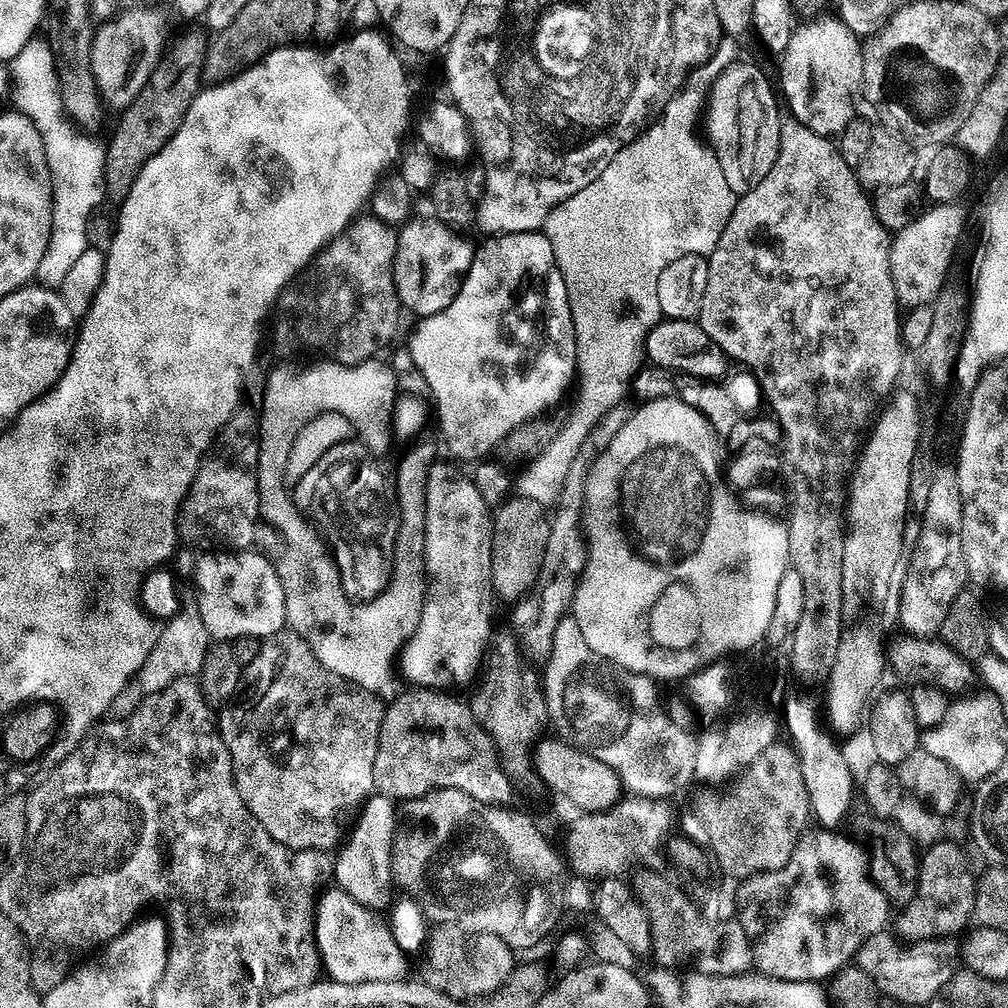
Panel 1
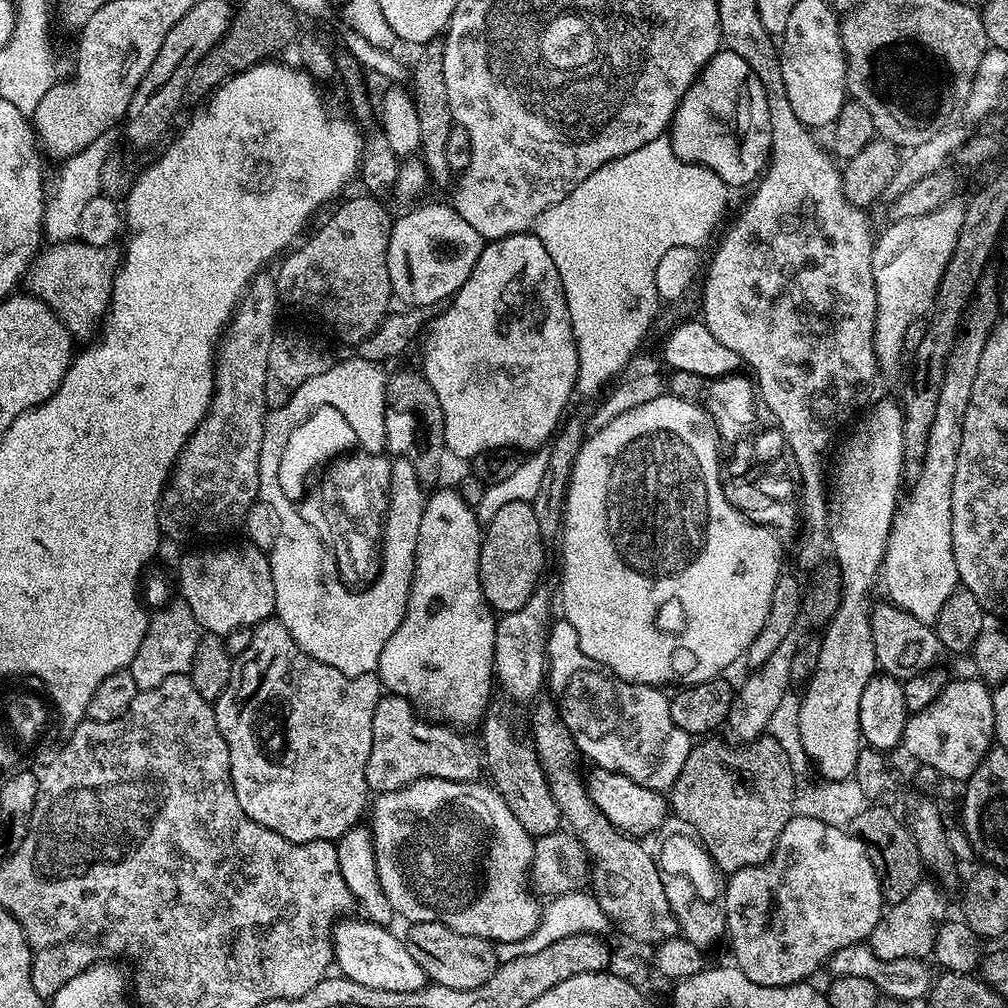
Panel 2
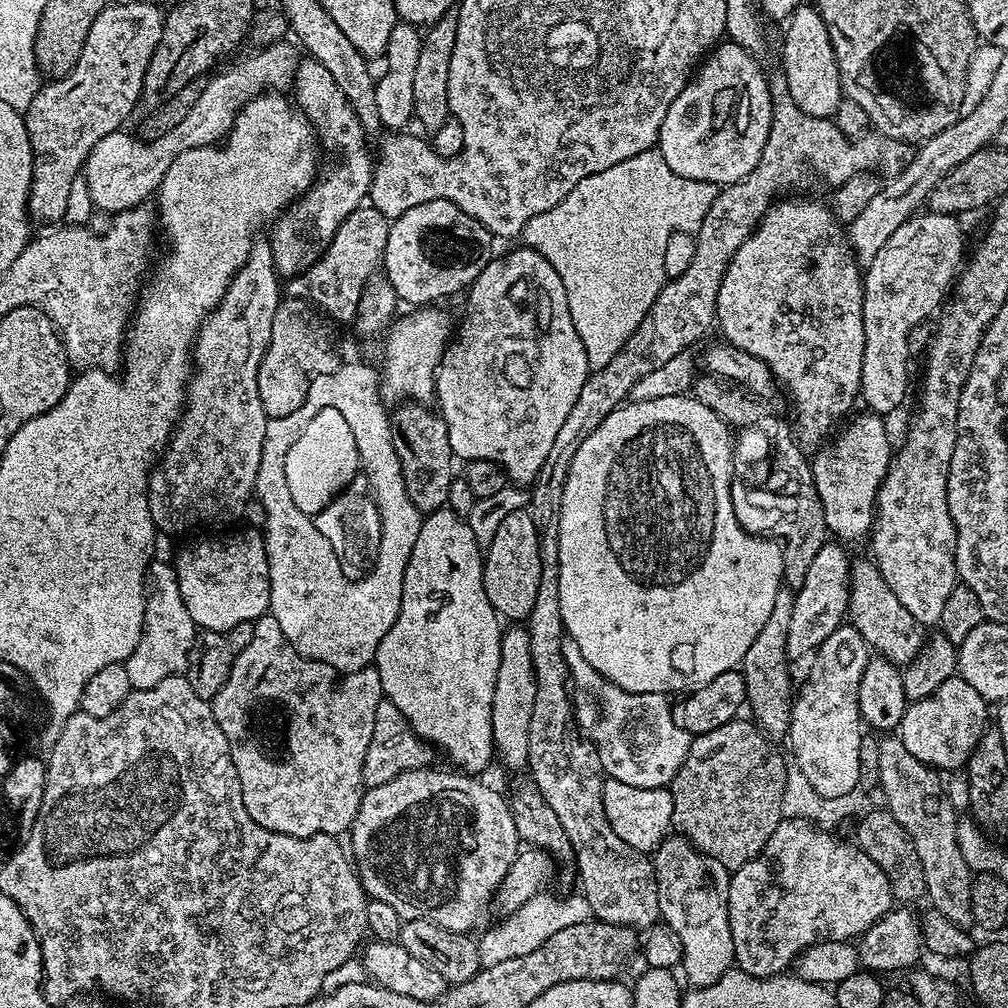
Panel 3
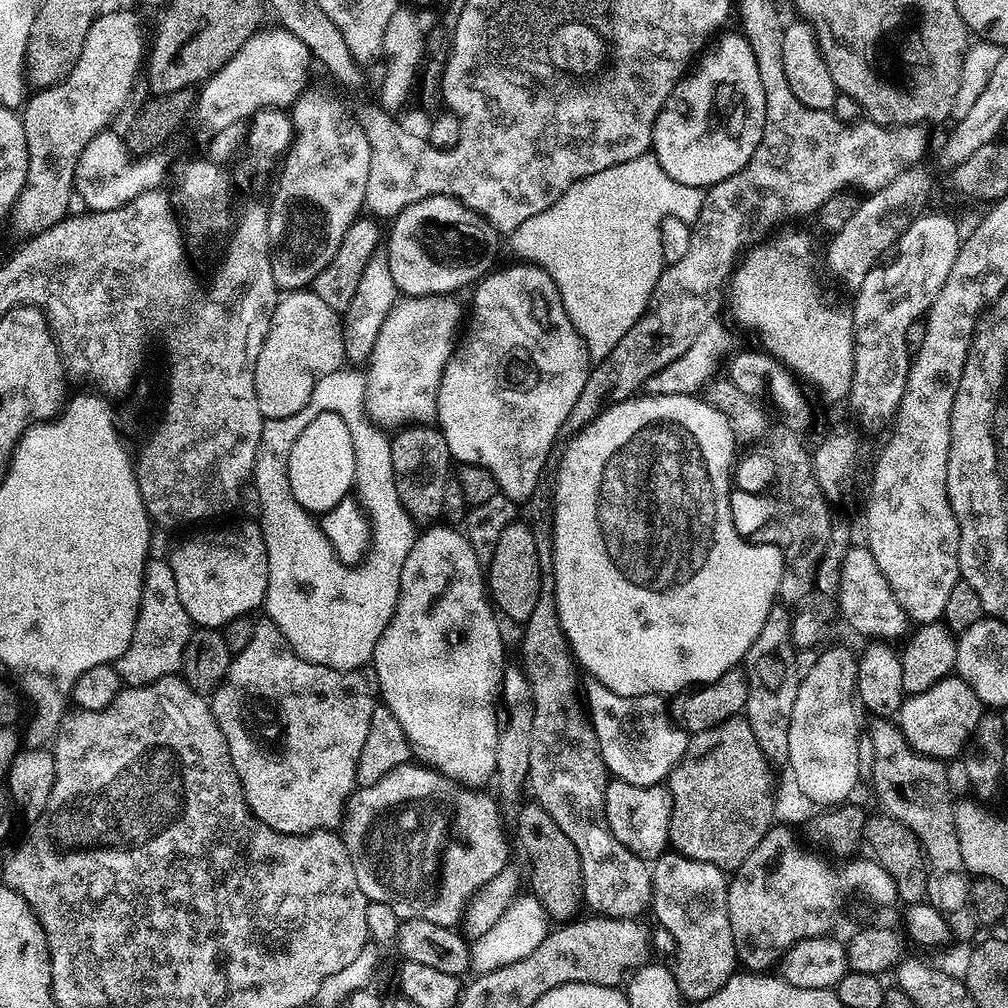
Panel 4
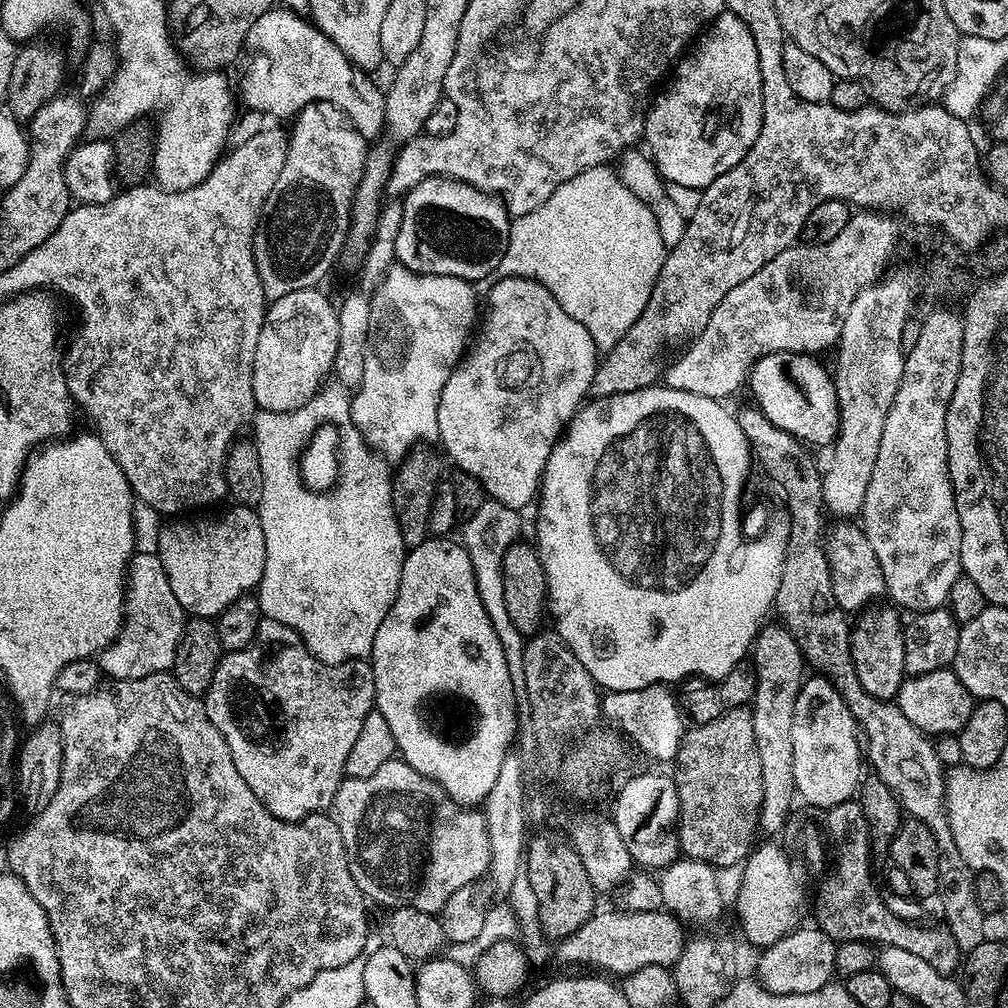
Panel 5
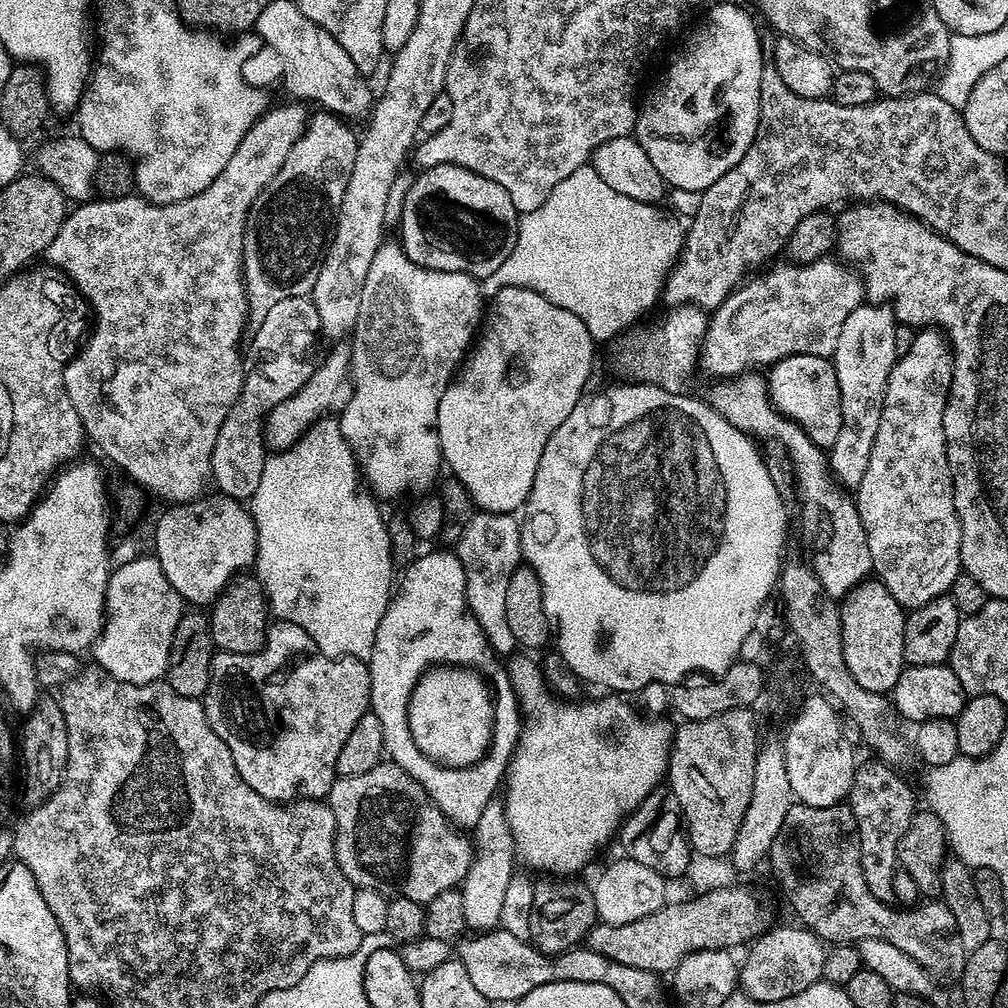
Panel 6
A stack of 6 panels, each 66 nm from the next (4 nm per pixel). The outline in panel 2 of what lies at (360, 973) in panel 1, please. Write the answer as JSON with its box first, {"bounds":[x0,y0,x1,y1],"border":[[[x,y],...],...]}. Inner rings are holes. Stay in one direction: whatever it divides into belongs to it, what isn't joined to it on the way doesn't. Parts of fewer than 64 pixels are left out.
{"bounds":[332,918,429,992],"border":[[[344,918],[337,923],[336,927],[332,930],[332,955],[334,957],[335,967],[340,967],[339,975],[346,980],[353,980],[358,982],[362,986],[367,988],[373,988],[374,990],[386,990],[387,992],[417,992],[422,990],[429,983],[427,974],[422,970],[422,966],[418,966],[418,962],[414,962],[414,958],[410,958],[410,950],[408,949],[407,943],[403,939],[400,940],[395,936],[391,927],[383,927],[380,925],[371,924],[368,920],[363,918],[356,918],[356,920],[348,920],[352,918]]]}

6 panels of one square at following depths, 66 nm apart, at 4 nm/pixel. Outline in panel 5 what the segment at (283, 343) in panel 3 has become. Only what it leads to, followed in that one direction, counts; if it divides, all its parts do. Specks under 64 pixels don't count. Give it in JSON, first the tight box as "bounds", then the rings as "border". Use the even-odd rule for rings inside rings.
{"bounds":[251,288,338,412],"border":[[[318,288],[296,290],[267,305],[254,352],[254,374],[251,376],[251,388],[259,409],[291,412],[301,408],[319,391],[324,376],[332,372],[338,350],[338,310],[320,291]]]}

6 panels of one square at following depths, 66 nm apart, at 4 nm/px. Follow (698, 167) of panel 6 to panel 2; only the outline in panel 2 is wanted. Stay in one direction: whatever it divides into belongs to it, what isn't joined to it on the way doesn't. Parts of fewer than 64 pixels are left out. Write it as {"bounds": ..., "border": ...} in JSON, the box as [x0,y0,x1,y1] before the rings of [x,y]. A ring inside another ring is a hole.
{"bounds":[670,50,772,186],"border":[[[727,50],[716,52],[700,71],[690,90],[686,90],[680,99],[680,105],[672,115],[670,139],[674,154],[678,154],[684,163],[701,164],[703,168],[714,170],[714,174],[718,174],[718,178],[729,186],[751,185],[765,171],[772,154],[770,110],[766,106],[766,90],[762,82],[758,82],[758,74],[754,74],[754,70],[750,70],[750,66],[746,66],[746,61],[738,54]]]}

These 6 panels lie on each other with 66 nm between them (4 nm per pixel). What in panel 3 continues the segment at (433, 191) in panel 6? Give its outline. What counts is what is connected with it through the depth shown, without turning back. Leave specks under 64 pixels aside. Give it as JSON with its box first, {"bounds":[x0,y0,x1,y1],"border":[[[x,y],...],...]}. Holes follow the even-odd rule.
{"bounds":[382,200,494,306],"border":[[[435,200],[422,202],[422,206],[414,206],[414,210],[406,210],[394,221],[391,221],[386,238],[386,250],[382,261],[382,272],[394,286],[397,297],[404,300],[408,306],[428,306],[433,302],[440,302],[443,296],[452,296],[455,292],[463,293],[486,270],[486,266],[494,258],[492,252],[494,237],[482,222],[470,218],[454,202],[449,200]]]}

